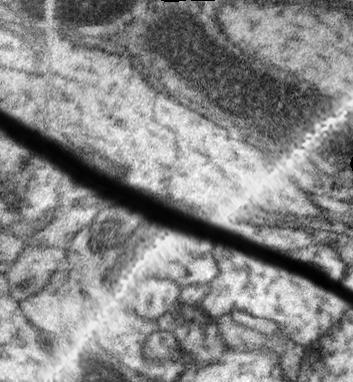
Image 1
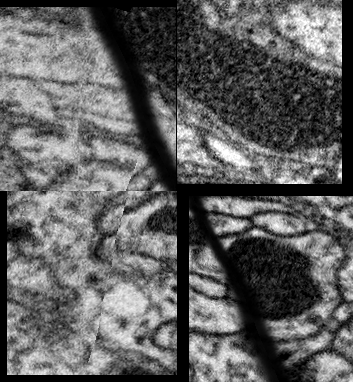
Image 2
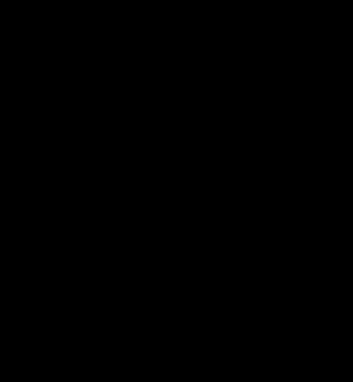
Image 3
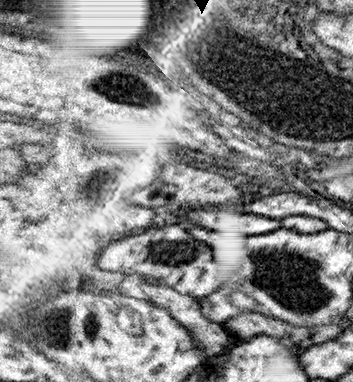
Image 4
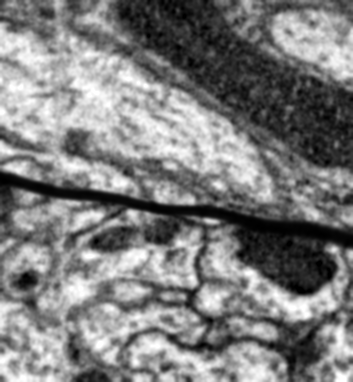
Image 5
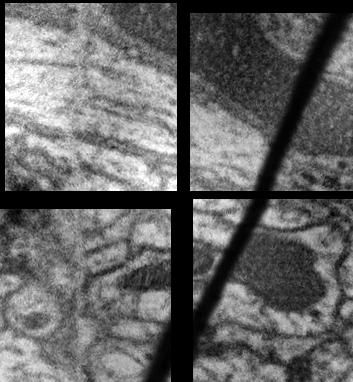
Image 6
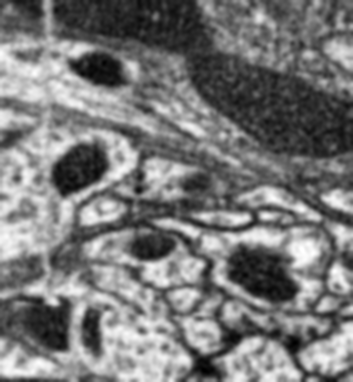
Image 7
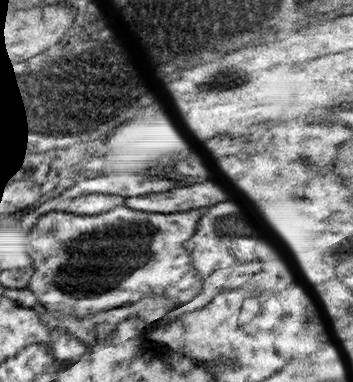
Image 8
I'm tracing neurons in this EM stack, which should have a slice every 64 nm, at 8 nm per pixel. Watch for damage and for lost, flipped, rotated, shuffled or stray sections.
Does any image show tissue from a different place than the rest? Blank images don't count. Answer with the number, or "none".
none

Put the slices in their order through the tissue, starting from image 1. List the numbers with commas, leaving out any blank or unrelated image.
1, 5, 6, 2, 8, 4, 7

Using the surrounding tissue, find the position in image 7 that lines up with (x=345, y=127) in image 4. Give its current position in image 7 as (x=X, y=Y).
(x=340, y=142)

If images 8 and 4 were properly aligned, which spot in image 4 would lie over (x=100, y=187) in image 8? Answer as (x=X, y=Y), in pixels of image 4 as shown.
(x=298, y=208)

